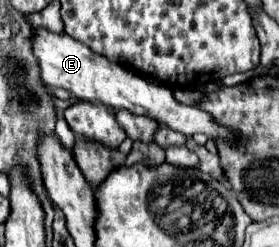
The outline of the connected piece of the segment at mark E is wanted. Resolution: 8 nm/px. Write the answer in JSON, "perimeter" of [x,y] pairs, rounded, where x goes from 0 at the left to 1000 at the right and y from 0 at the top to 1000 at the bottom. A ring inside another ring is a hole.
{"perimeter":[[[125,113],[118,154],[111,154],[111,194],[118,194],[118,219],[140,243],[147,324],[183,356],[233,356],[283,405],[319,405],[319,413],[348,405],[348,413],[369,413],[369,421],[384,421],[412,445],[448,437],[477,462],[541,470],[570,494],[591,494],[606,518],[620,518],[627,534],[649,534],[663,551],[692,551],[706,534],[728,534],[749,559],[778,559],[778,551],[828,559],[828,551],[842,551],[828,526],[785,510],[756,478],[756,462],[742,462],[713,437],[642,421],[620,397],[613,356],[548,348],[541,332],[527,332],[498,300],[448,283],[434,259],[398,251],[362,219],[341,219],[319,186],[262,162],[233,130],[204,138],[204,130],[183,130],[168,113]]]}

